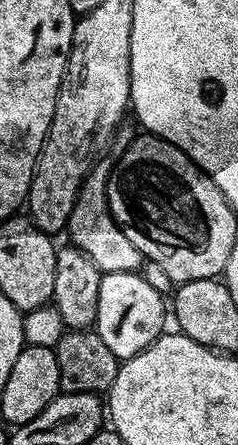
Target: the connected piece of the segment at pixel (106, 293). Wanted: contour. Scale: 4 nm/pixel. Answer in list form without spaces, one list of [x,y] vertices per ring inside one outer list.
[[[113,272],[103,274],[101,277],[101,288],[97,292],[97,316],[93,329],[101,336],[101,341],[109,347],[109,352],[120,360],[126,360],[137,356],[145,348],[149,348],[159,339],[159,335],[164,333],[166,322],[169,322],[169,306],[165,303],[164,295],[159,294],[145,280],[139,272],[130,274],[129,272]]]

